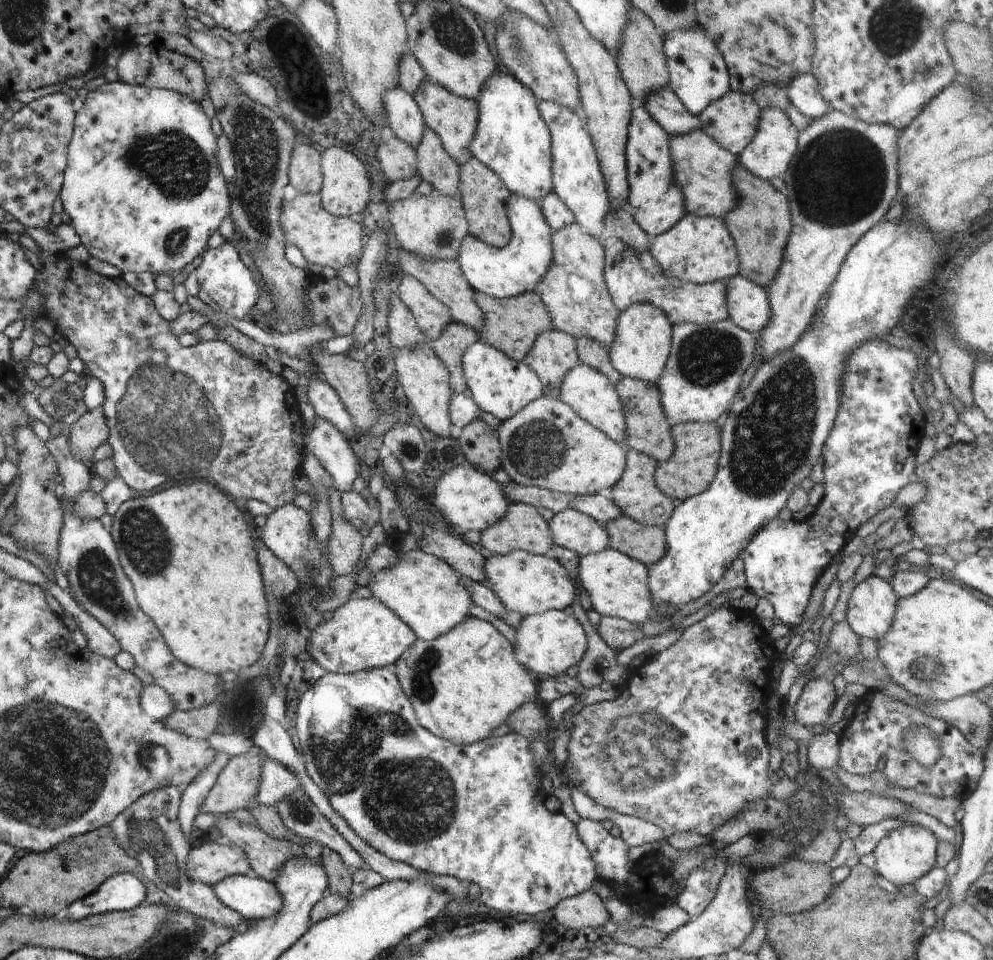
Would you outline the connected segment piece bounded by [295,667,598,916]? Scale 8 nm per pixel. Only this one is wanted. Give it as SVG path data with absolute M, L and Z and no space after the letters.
M393 667L361 670L356 673L325 672L324 676L308 687L308 690L299 698L296 707L295 729L299 746L306 759L306 772L316 782L316 786L319 786L320 790L326 794L330 806L344 818L346 824L360 838L363 838L364 842L368 842L370 846L388 858L409 864L429 875L449 876L458 880L474 882L480 888L479 902L498 916L517 914L536 916L540 912L554 908L558 902L565 898L591 889L595 881L598 880L592 855L580 840L577 825L560 811L549 812L544 805L548 794L544 791L540 775L535 768L534 752L530 748L529 740L511 730L503 736L490 736L466 746L458 746L432 734L420 726L414 708L404 694Z

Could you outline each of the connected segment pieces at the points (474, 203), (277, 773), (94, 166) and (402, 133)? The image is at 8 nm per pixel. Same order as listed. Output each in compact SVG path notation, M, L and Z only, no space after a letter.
M476 157L460 165L460 200L463 203L469 234L496 248L504 248L512 238L509 218L506 216L506 202L511 192L500 177Z
M260 748L258 756L262 766L262 776L260 776L260 790L256 794L256 799L259 804L276 807L280 800L284 800L288 794L291 795L296 788L300 787L300 782L284 764L268 758Z
M117 80L89 90L82 108L76 112L76 128L73 140L67 152L68 166L63 178L63 190L60 193L62 210L68 212L74 232L91 257L116 266L123 274L150 273L154 275L175 275L190 264L196 256L201 256L208 249L210 236L230 212L230 195L224 174L216 158L217 137L212 132L210 118L206 116L200 102L176 92L176 90L132 85Z
M400 86L382 94L389 132L417 148L426 128L422 111L413 96Z

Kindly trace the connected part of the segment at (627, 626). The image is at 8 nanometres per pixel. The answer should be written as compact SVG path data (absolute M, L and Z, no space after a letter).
M608 615L601 616L597 631L615 652L630 648L644 636L638 624L630 624L628 620Z

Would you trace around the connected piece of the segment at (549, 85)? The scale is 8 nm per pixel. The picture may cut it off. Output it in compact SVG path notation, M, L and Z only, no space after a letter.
M507 9L502 24L496 26L495 41L498 55L509 72L534 94L538 102L552 101L570 110L578 106L578 79L553 31L518 10Z

